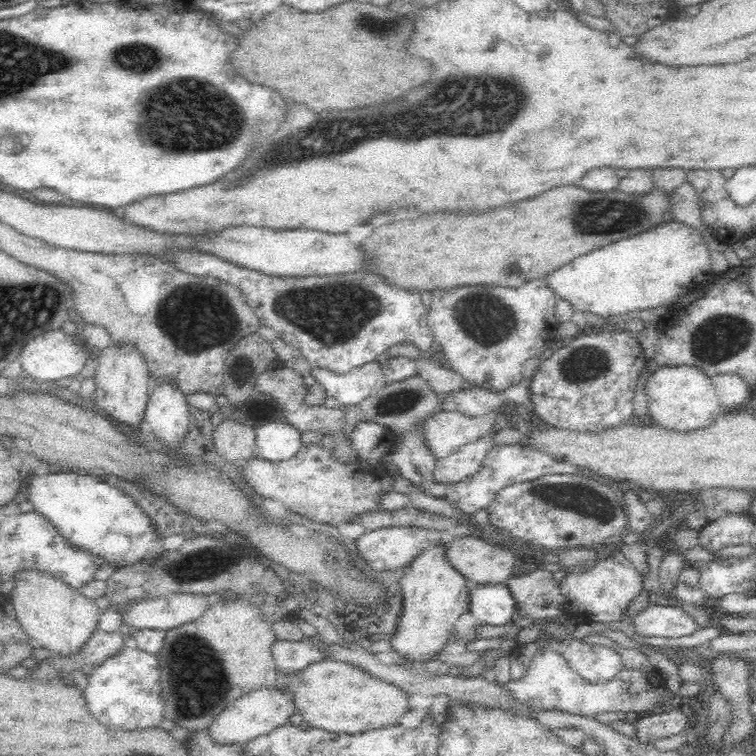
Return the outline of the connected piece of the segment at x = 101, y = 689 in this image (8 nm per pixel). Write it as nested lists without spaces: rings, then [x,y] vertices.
[[[128,644],[112,658],[106,658],[92,676],[84,690],[86,702],[94,718],[106,726],[118,728],[156,728],[164,720],[164,698],[162,698],[162,672],[158,654],[148,654],[134,644]]]

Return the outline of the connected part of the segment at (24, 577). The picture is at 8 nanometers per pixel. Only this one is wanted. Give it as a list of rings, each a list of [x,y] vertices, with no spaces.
[[[20,572],[16,578],[16,588],[10,594],[10,600],[16,608],[16,618],[22,630],[32,642],[60,658],[74,658],[92,638],[98,628],[100,612],[96,602],[82,596],[78,590],[68,588],[58,578],[40,572]]]

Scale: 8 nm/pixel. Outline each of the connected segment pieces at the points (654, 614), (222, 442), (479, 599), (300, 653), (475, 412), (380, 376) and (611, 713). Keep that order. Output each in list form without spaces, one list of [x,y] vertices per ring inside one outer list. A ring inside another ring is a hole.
[[[648,604],[632,618],[632,626],[638,636],[664,636],[682,638],[700,630],[694,618],[676,606],[652,606]]]
[[[224,420],[214,434],[214,448],[226,460],[232,462],[248,462],[256,458],[256,426],[244,426],[234,420]]]
[[[508,582],[476,586],[476,590],[470,590],[470,592],[472,592],[470,612],[476,616],[478,624],[506,626],[526,616],[524,610],[518,608],[518,600],[510,590]]]
[[[310,634],[310,638],[300,642],[278,640],[272,646],[272,656],[276,660],[276,672],[282,676],[304,674],[304,670],[316,662],[330,660],[332,644],[326,644],[320,634]]]
[[[472,388],[472,390],[460,390],[452,396],[444,396],[442,410],[458,410],[460,414],[468,416],[484,416],[492,408],[500,408],[504,402],[502,392],[484,390],[484,388]]]
[[[370,362],[348,374],[334,374],[322,368],[312,368],[314,380],[324,388],[328,398],[336,398],[338,404],[354,406],[388,386],[382,364]]]
[[[600,634],[586,636],[580,642],[612,648],[614,652],[618,652],[620,660],[622,660],[620,674],[616,674],[608,682],[590,684],[576,670],[570,668],[570,664],[560,656],[560,652],[544,646],[534,654],[526,676],[522,676],[520,680],[512,680],[512,682],[504,684],[504,692],[506,692],[508,700],[512,702],[512,706],[506,708],[506,710],[510,710],[514,714],[518,710],[518,714],[522,714],[526,718],[536,718],[538,712],[546,712],[546,710],[570,712],[570,714],[578,714],[578,716],[596,718],[598,722],[610,726],[612,722],[626,720],[628,712],[646,712],[646,710],[652,710],[652,708],[664,708],[662,694],[668,688],[664,686],[664,680],[660,678],[660,674],[648,662],[646,654],[626,650],[618,642],[614,642],[614,640],[606,638],[606,636],[600,636]],[[522,706],[526,708],[524,712],[520,712]]]

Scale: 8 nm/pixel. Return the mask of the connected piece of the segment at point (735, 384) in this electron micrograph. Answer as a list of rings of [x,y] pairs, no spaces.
[[[716,374],[710,378],[710,382],[716,388],[716,396],[724,410],[732,410],[740,404],[746,406],[746,402],[754,394],[752,386],[738,378],[738,374]]]

